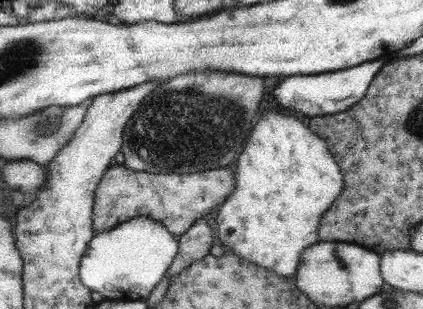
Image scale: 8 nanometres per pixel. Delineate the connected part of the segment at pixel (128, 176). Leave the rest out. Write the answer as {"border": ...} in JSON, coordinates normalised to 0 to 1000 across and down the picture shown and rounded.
{"border":[[[258,537],[225,605],[217,731],[225,754],[265,741],[317,702],[350,702],[395,738],[407,761],[430,761],[463,712],[480,709],[511,663],[522,663],[556,615],[556,560],[515,544],[452,563],[362,563]]]}

